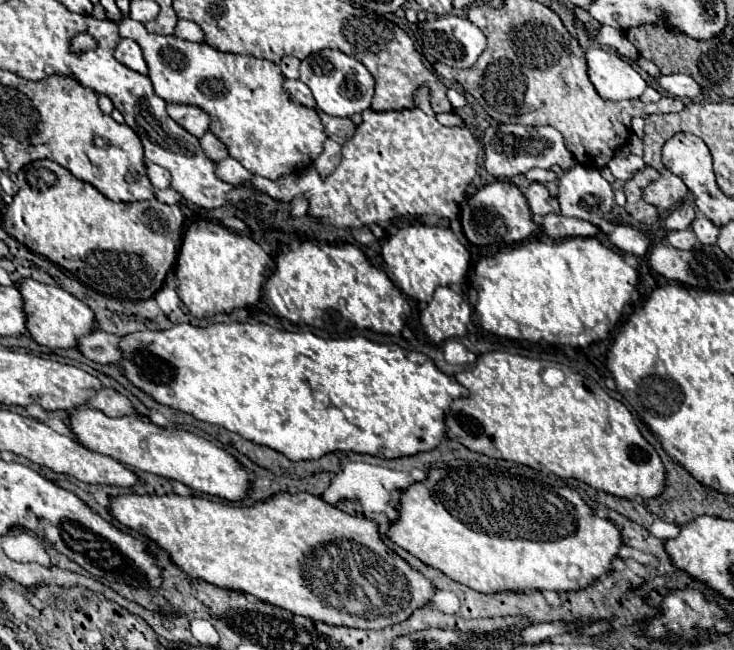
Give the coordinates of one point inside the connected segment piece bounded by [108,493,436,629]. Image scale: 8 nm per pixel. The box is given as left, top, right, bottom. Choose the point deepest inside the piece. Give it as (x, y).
(297, 552)

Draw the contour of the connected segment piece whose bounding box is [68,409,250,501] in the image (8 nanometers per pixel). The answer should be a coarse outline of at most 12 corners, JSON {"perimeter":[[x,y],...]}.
{"perimeter":[[72,411],[90,451],[238,501],[250,475],[190,431]]}

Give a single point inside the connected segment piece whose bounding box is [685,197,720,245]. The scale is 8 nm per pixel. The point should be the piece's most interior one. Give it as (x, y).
(707, 233)

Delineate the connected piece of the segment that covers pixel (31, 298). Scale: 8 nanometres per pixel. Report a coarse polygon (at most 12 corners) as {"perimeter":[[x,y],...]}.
{"perimeter":[[18,283],[36,343],[72,349],[94,311],[60,287]]}

